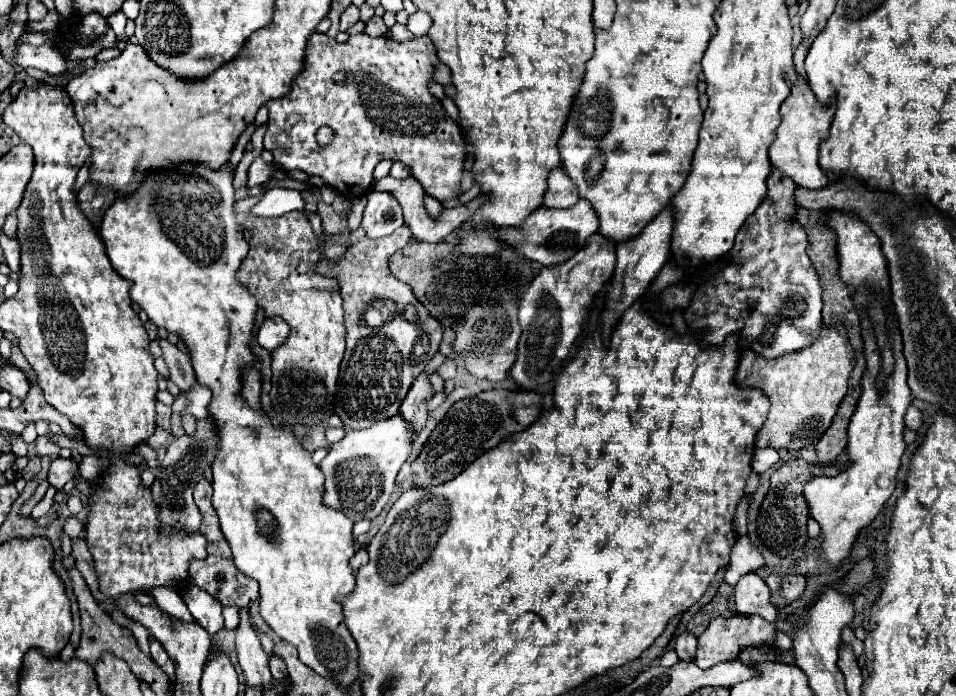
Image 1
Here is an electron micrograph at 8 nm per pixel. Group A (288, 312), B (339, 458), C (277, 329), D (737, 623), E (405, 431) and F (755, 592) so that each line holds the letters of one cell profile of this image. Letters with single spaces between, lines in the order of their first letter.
A
B E
C
D
F

